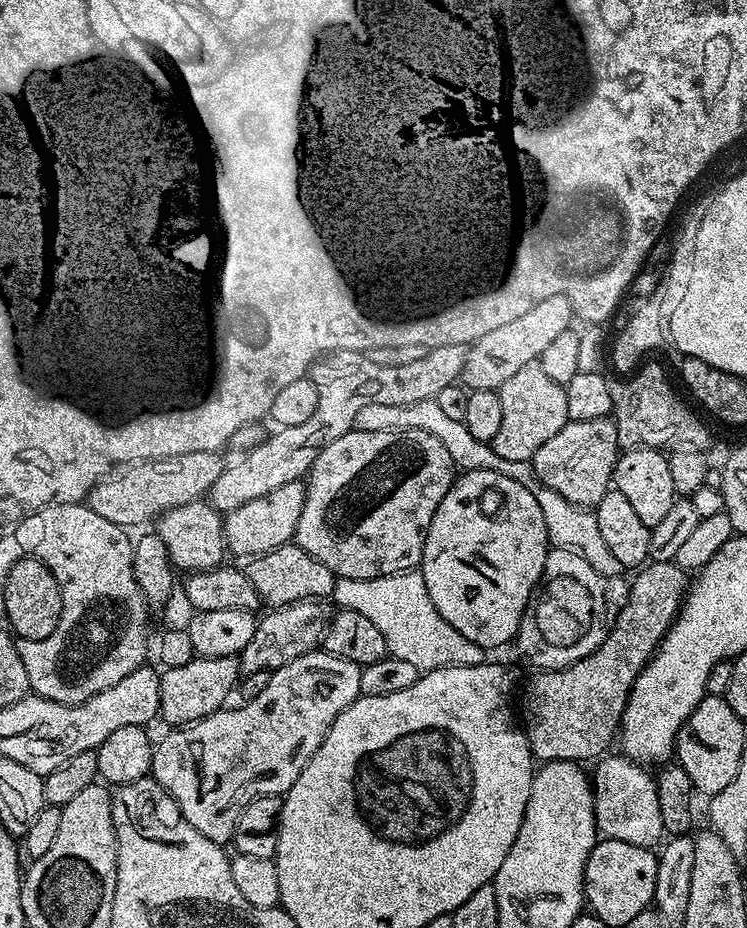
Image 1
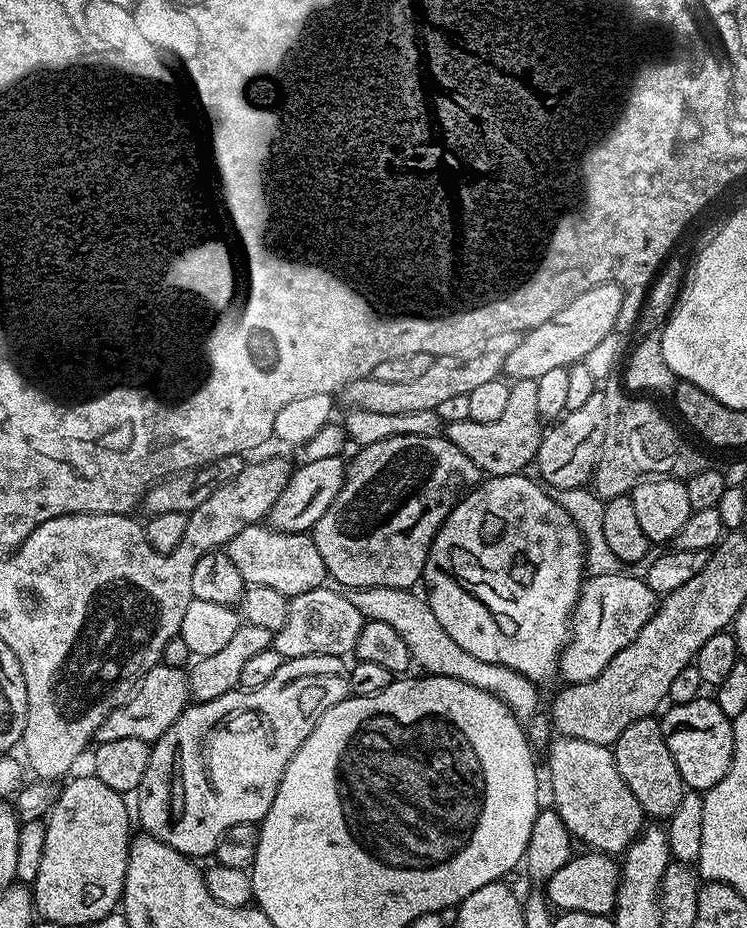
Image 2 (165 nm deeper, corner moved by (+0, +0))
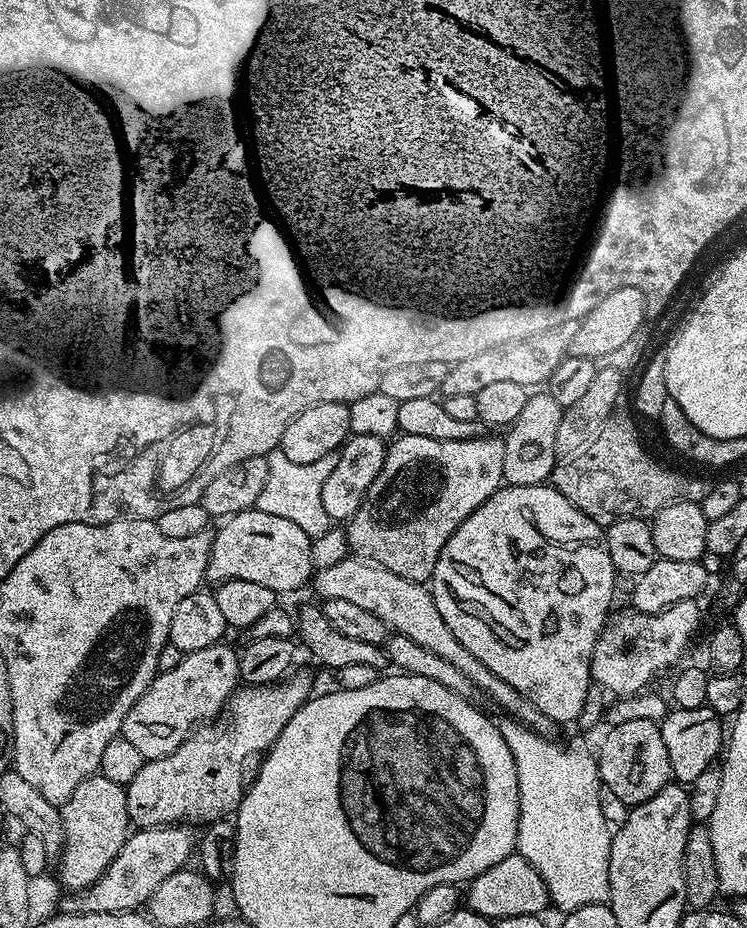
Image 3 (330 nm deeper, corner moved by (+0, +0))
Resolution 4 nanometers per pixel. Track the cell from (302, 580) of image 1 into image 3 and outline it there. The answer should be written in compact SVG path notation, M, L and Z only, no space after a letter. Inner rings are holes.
M254 507L247 512L240 512L236 516L229 516L223 521L220 529L215 529L212 537L212 549L206 566L206 577L213 585L227 580L241 580L242 582L258 582L258 586L266 586L274 593L292 592L304 583L311 581L314 576L312 568L313 537L308 536L297 523L289 519L278 518L277 515L263 513Z

